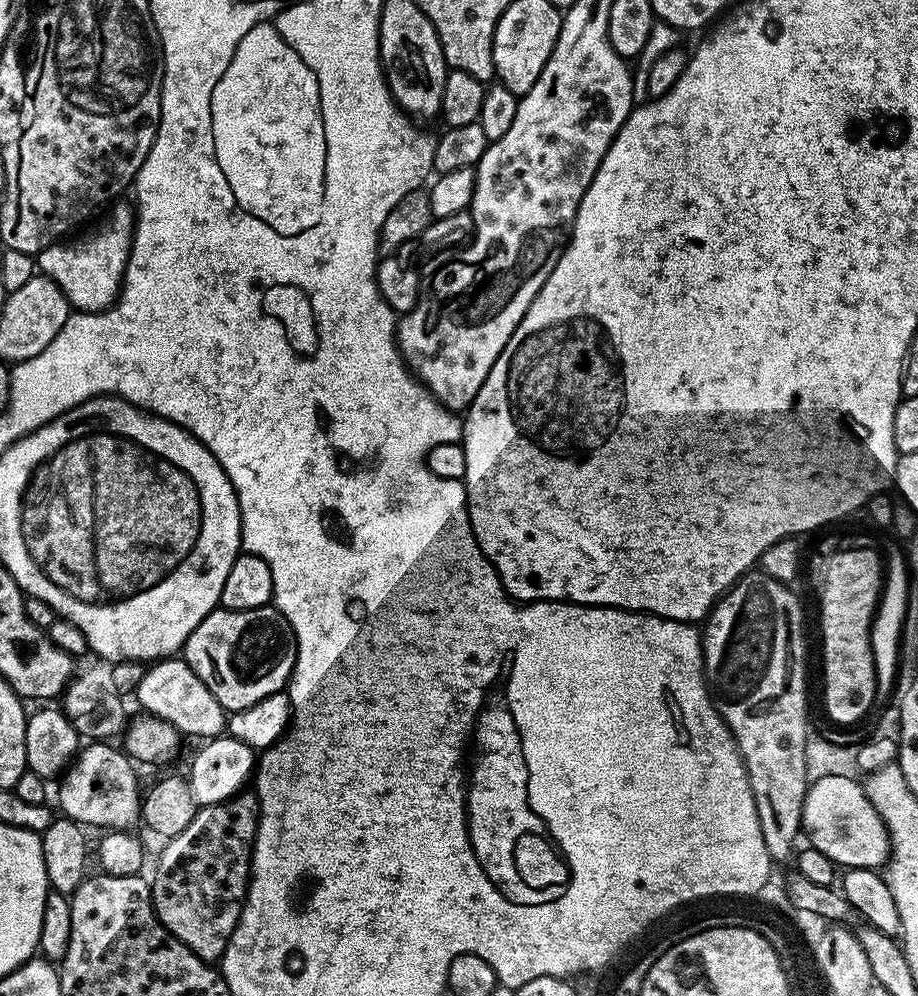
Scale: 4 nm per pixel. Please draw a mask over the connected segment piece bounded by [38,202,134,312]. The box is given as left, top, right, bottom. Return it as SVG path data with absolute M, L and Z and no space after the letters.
M124 202L111 205L112 213L105 218L104 225L97 232L92 232L89 236L80 236L77 240L65 239L38 253L39 271L60 287L73 309L82 312L102 312L111 308L120 295L134 231L133 209L120 203Z

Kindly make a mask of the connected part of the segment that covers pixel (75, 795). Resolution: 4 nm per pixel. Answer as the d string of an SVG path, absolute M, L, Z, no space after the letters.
M111 743L89 744L89 748L85 747L63 773L64 785L60 788L59 811L81 826L93 824L99 830L131 829L131 824L140 820L142 799L142 787L136 781L136 772L132 769L133 761L123 751L115 752Z

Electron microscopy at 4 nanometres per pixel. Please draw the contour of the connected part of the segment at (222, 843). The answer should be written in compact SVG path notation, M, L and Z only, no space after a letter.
M252 790L239 792L221 804L197 808L194 818L190 818L190 826L167 841L156 860L156 873L150 876L156 917L170 934L174 934L174 938L178 938L178 942L190 946L198 958L219 962L224 957L228 939L238 926L244 898L248 895L248 882L252 879L252 846L256 843L256 827L259 824L259 796Z

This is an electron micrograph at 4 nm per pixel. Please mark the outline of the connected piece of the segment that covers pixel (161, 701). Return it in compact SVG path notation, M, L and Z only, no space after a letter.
M178 656L155 661L143 676L134 693L145 713L168 721L181 735L194 736L197 740L209 740L221 735L227 727L227 713L206 684L194 670Z

